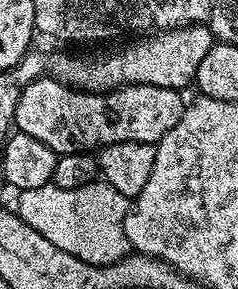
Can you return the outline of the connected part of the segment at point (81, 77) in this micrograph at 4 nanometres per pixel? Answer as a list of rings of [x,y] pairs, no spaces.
[[[195,24],[154,32],[130,41],[134,42],[128,43],[119,54],[98,54],[95,58],[69,58],[62,54],[55,62],[53,59],[53,77],[66,86],[91,92],[109,92],[120,86],[136,84],[152,84],[182,92],[186,85],[189,87],[193,83],[200,60],[204,60],[204,55],[216,39],[210,33],[209,25]]]

